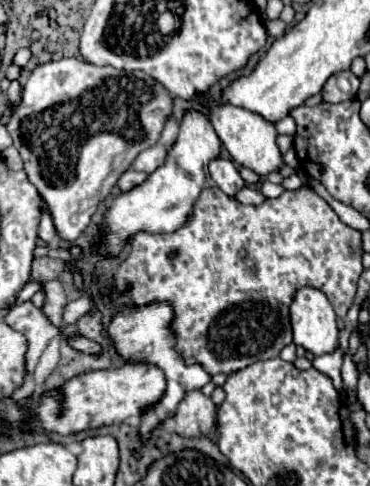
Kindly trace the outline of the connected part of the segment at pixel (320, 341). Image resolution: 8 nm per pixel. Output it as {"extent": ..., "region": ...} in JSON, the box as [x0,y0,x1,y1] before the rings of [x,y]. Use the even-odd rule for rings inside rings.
{"extent":[290,287,340,357],"region":[[[304,287],[296,293],[292,305],[290,305],[290,319],[292,319],[292,331],[294,331],[294,343],[304,347],[306,351],[314,353],[316,357],[332,353],[340,347],[340,317],[336,315],[332,303],[328,297],[312,287]]]}

